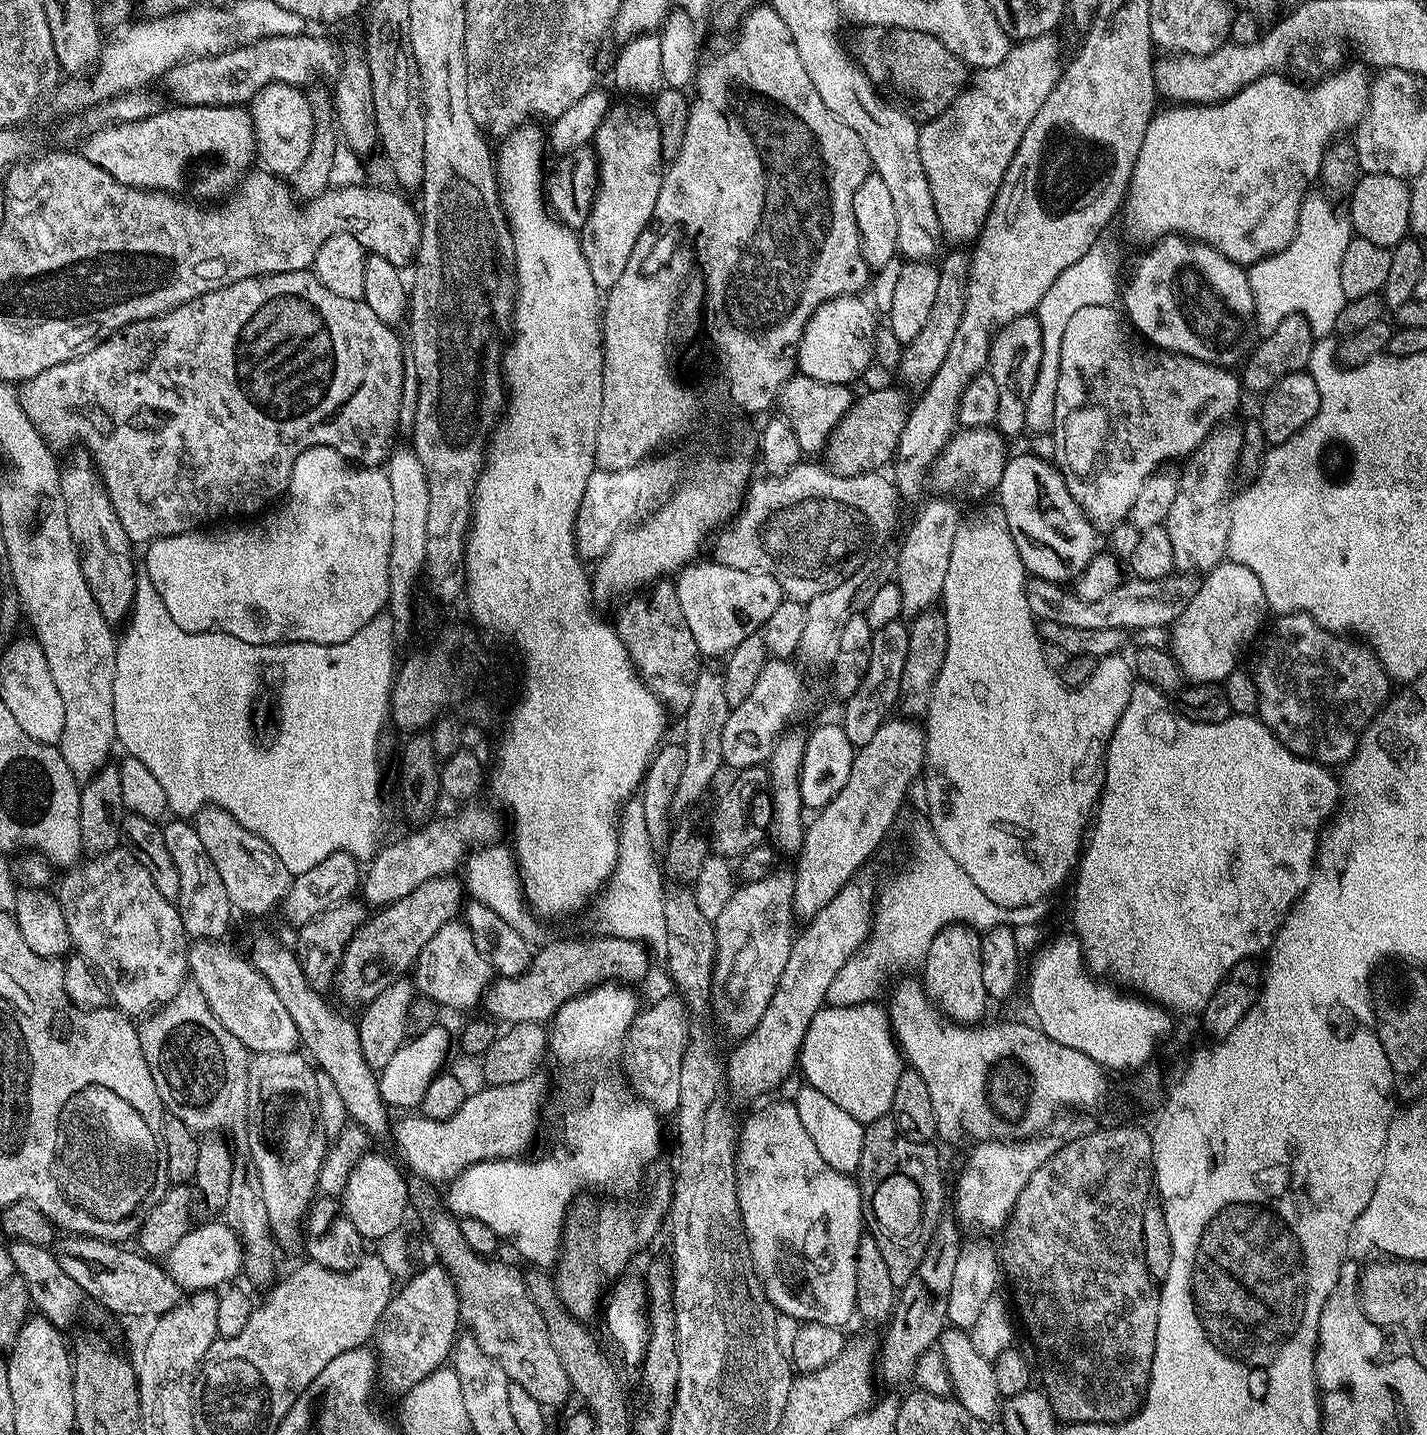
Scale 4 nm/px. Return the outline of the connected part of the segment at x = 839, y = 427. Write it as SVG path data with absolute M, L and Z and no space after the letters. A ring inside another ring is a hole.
M892 388L868 392L861 400L859 397L826 437L822 453L828 471L835 476L862 476L880 470L888 459L891 461L897 455L909 409L909 401L904 401Z

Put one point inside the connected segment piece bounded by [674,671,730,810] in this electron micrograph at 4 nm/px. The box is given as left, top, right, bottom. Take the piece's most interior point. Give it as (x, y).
(708, 710)

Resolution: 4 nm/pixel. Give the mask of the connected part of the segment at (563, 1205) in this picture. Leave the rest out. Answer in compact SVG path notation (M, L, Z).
M601 982L565 1000L550 1021L548 1047L550 1060L552 1056L556 1063L556 1145L537 1160L513 1158L475 1164L447 1185L446 1208L453 1217L478 1218L478 1222L486 1222L501 1241L520 1241L530 1255L536 1256L540 1263L537 1265L555 1265L564 1231L564 1213L583 1193L580 1192L583 1188L593 1188L596 1192L624 1192L643 1176L644 1166L660 1150L661 1117L647 1100L637 1098L631 1091L626 1092L625 1079L621 1073L617 1074L613 1062L616 1052L623 1053L628 1027L638 1011L632 991L620 982Z

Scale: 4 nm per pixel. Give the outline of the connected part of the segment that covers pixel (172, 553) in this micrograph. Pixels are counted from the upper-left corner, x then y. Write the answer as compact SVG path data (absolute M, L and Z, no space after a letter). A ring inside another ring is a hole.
M314 446L302 450L302 454L298 454L298 458L292 467L292 473L288 479L288 487L286 495L283 497L284 505L277 510L273 516L261 515L261 520L253 519L251 522L236 522L233 528L224 528L221 532L204 532L208 530L197 530L194 532L183 532L177 536L167 536L166 538L158 538L151 541L147 545L148 553L144 556L144 564L142 560L142 568L148 571L148 580L151 591L155 592L161 602L166 606L166 610L170 614L170 618L174 618L174 622L178 622L178 626L187 632L225 632L234 638L242 638L242 642L250 642L251 644L278 644L281 642L310 642L311 644L337 644L338 642L346 642L346 638L354 638L354 634L358 634L358 630L362 630L362 626L369 624L374 617L381 615L385 611L388 602L388 567L390 566L390 529L394 518L394 501L390 495L390 478L387 471L381 470L376 466L357 466L353 461L348 460L342 454L338 454L338 450L334 450L330 446Z

